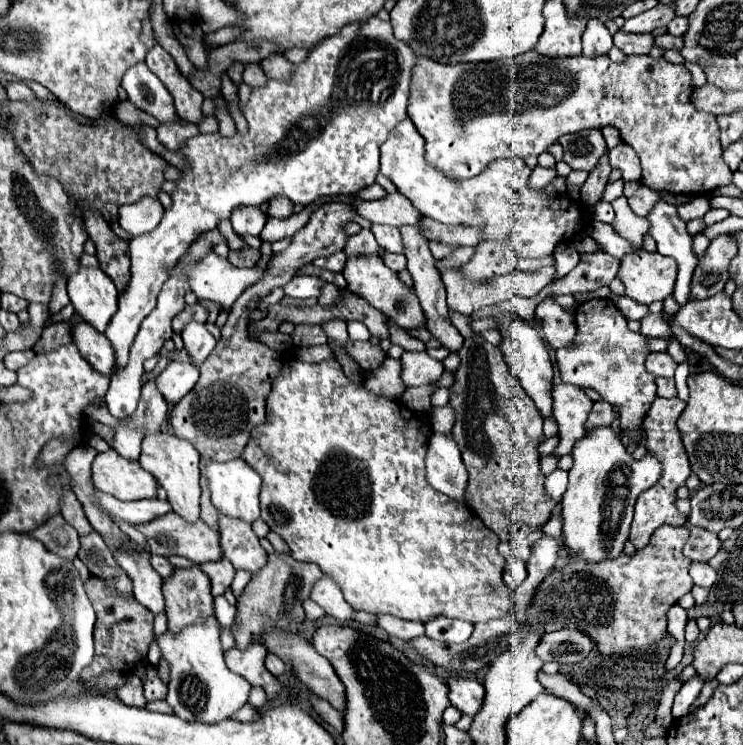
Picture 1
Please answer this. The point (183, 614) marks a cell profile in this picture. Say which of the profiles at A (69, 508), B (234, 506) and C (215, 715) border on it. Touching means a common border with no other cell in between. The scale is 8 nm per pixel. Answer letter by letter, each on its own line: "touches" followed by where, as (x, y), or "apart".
A: apart
B: apart
C: touches (190, 624)

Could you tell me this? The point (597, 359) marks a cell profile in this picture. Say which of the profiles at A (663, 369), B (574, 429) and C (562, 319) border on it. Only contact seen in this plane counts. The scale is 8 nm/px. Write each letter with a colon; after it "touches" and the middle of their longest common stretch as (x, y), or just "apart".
A: touches (646, 367)
B: touches (573, 384)
C: touches (574, 337)

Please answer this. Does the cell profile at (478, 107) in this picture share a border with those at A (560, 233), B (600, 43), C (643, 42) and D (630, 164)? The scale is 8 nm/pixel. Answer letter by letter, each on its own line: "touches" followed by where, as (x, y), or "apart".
A: touches (442, 172)
B: touches (593, 57)
C: touches (637, 54)
D: touches (637, 155)

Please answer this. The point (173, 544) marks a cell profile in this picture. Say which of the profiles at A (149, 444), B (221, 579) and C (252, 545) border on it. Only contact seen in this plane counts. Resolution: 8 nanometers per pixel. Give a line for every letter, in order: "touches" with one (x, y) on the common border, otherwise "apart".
A: touches (184, 518)
B: touches (211, 561)
C: touches (220, 543)

